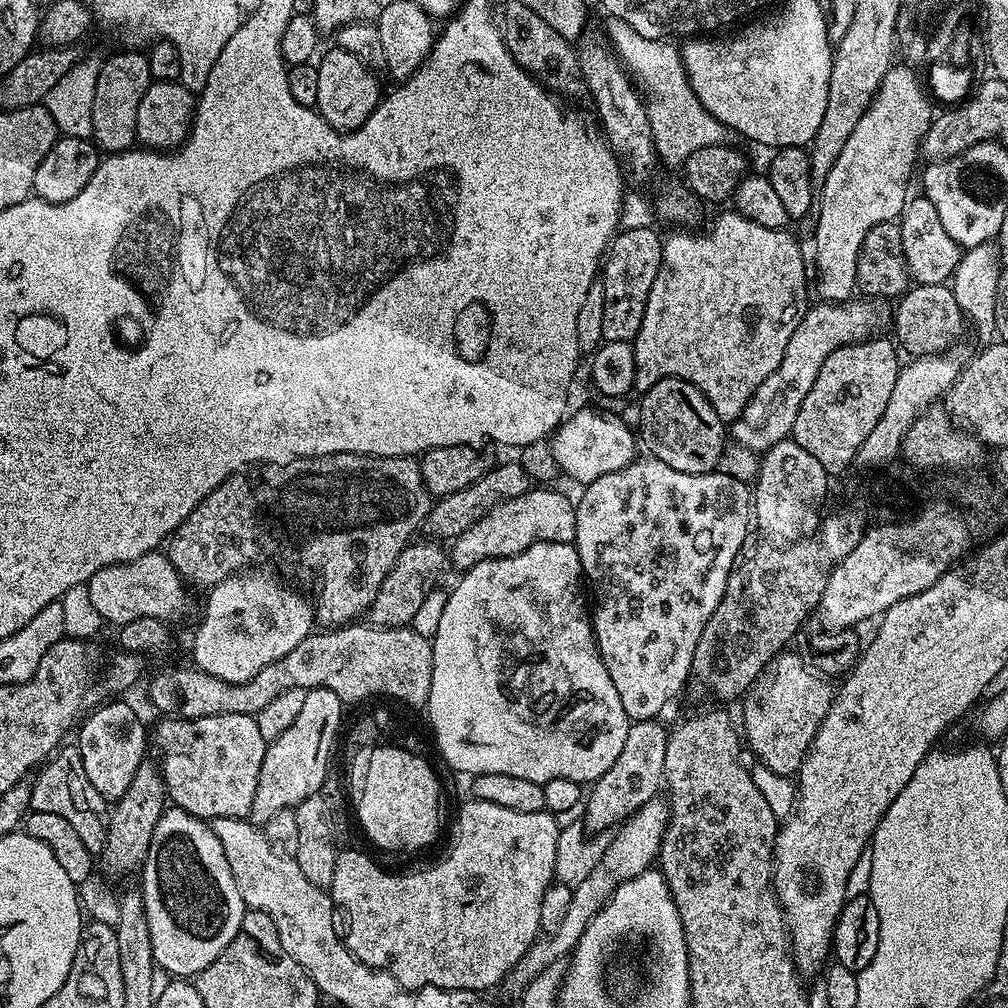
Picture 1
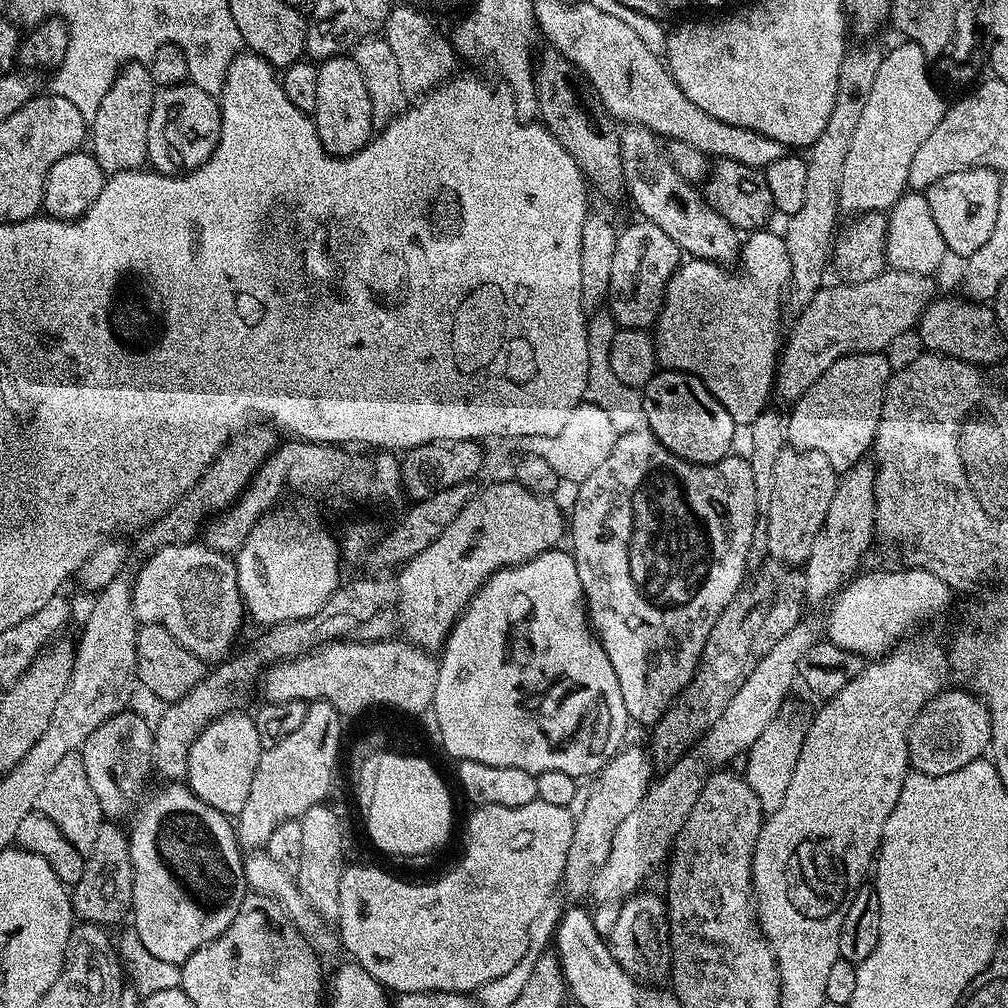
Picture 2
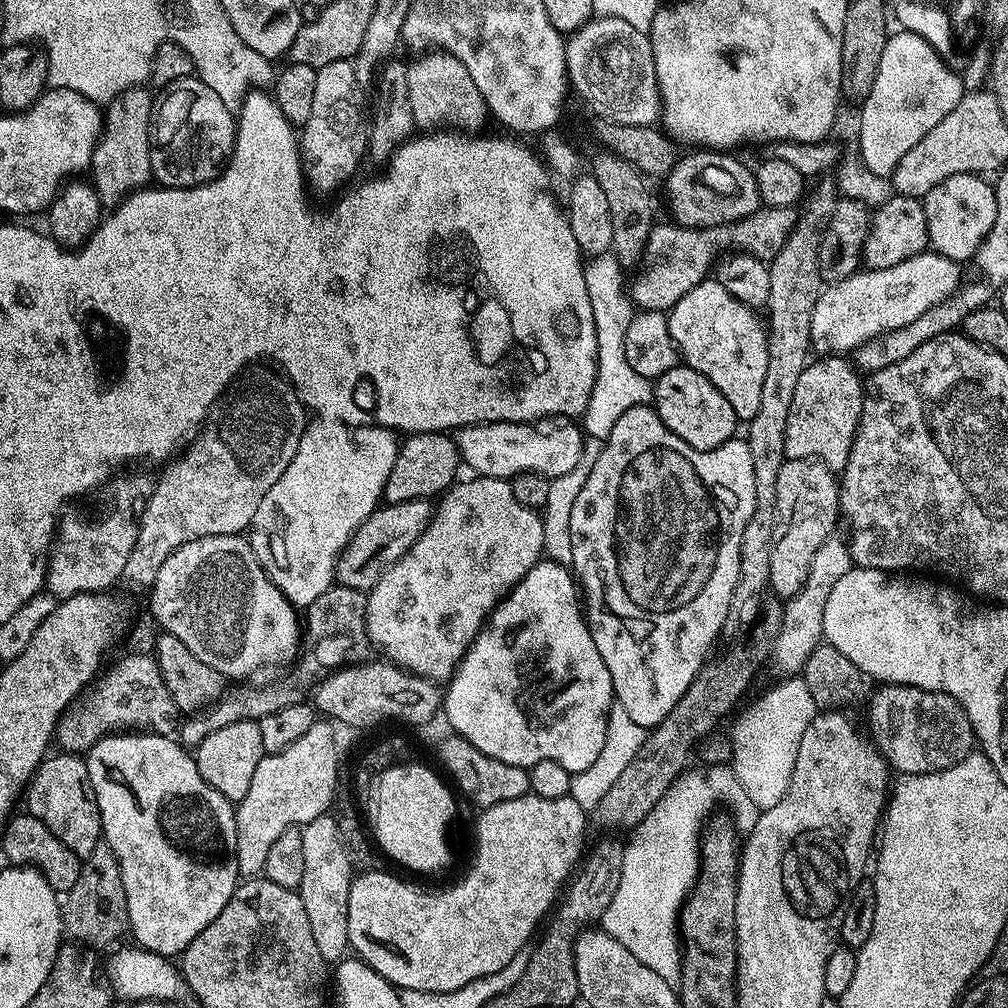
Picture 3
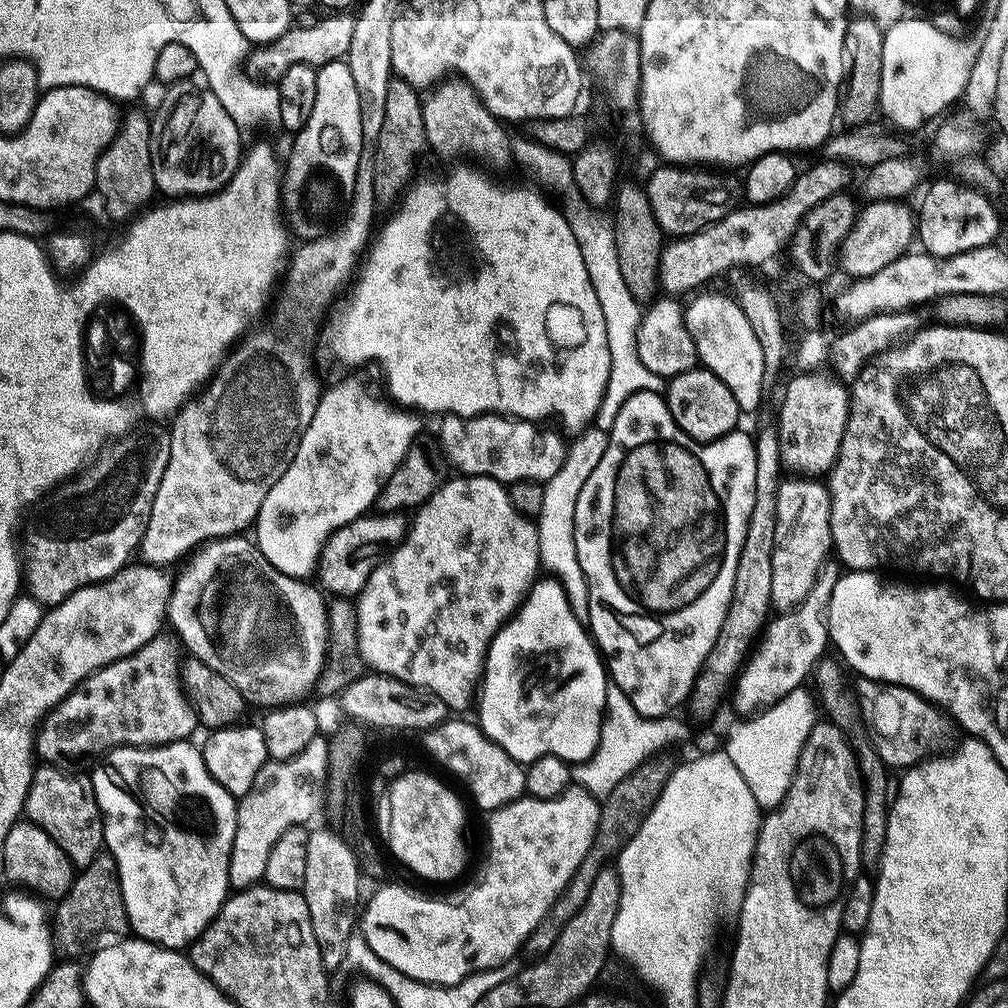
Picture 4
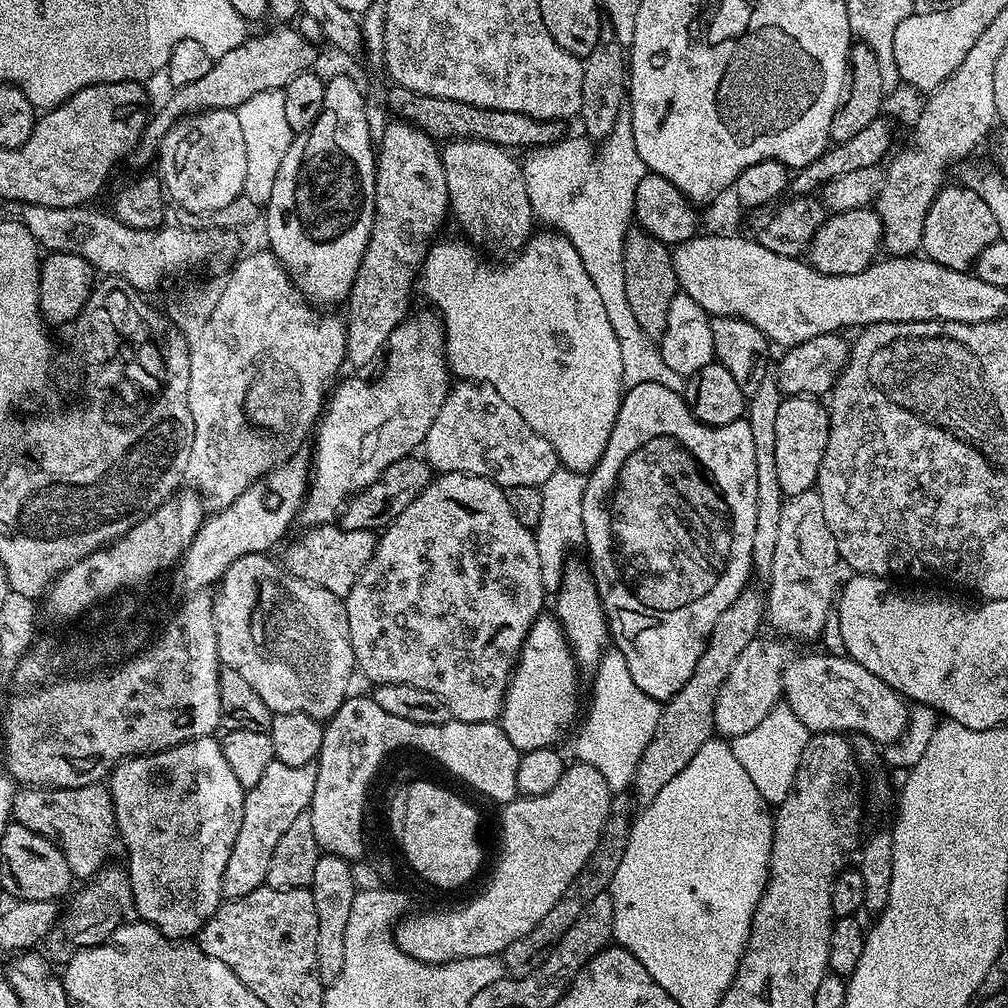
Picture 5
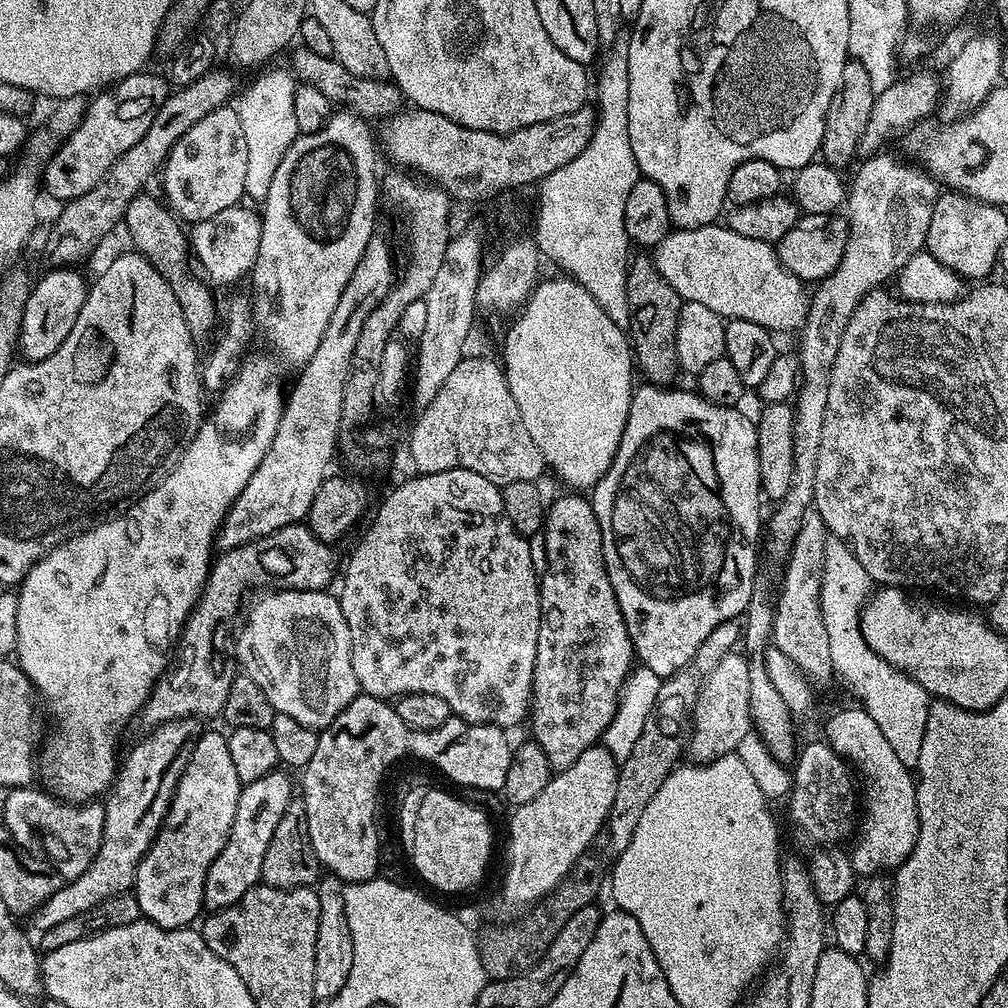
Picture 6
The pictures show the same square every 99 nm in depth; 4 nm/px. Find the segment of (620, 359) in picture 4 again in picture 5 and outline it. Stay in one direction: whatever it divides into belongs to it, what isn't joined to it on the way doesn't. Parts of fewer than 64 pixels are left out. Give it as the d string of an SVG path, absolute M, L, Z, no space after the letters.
M621 110L614 122L614 130L599 141L598 147L591 139L583 135L559 140L557 144L533 151L523 157L522 167L526 178L526 195L530 197L533 217L540 220L541 225L555 230L565 236L578 250L578 258L582 258L582 266L586 266L586 274L590 274L590 282L594 282L594 290L602 298L602 307L606 310L606 319L614 329L614 338L618 338L618 350L622 353L622 382L624 388L642 386L642 382L658 382L658 386L666 386L666 390L683 393L686 378L676 371L670 370L666 362L662 362L660 349L647 336L634 319L634 310L630 310L630 298L626 298L626 266L624 265L624 239L628 229L633 227L634 194L638 190L638 182L642 182L646 171L642 157L638 154L638 146L634 146L634 126L631 111Z

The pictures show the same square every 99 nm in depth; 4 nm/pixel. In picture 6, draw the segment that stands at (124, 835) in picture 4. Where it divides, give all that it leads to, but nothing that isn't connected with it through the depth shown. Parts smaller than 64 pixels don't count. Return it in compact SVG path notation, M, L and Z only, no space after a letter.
M201 731L164 825L138 866L134 895L143 919L163 928L187 928L201 919L207 874L228 844L234 816L238 814L241 787L230 759L227 735L223 731Z

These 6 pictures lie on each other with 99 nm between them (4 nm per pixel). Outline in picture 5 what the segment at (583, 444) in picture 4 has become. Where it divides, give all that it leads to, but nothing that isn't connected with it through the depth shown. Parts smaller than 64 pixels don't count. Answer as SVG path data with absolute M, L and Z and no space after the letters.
M561 466L550 474L550 477L539 488L542 494L541 521L538 522L533 532L535 545L538 546L542 582L547 593L552 594L560 589L561 578L566 567L564 551L572 544L579 545L583 541L582 498L585 496L587 485L587 477L583 473Z

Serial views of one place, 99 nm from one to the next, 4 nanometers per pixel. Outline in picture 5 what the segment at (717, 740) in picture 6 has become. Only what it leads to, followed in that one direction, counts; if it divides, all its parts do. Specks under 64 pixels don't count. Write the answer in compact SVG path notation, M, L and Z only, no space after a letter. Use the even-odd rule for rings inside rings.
M757 638L738 654L738 662L730 666L730 674L726 682L722 682L722 690L718 690L718 702L714 702L714 722L716 732L724 738L735 738L754 730L775 704L781 703L784 687L782 674L788 665L790 653L789 645L776 640ZM777 640L777 641L776 641ZM784 643L784 644L779 644Z

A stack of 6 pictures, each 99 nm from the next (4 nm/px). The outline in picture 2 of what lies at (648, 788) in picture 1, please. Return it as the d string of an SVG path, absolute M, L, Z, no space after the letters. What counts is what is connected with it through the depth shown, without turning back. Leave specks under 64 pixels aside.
M621 747L616 755L611 756L604 763L604 767L595 773L592 785L587 785L588 797L586 798L586 806L583 807L582 814L574 817L576 825L574 826L574 834L570 842L570 854L566 854L566 866L564 867L564 878L562 881L562 892L568 896L573 896L573 901L580 902L583 896L587 897L591 890L591 884L594 882L594 876L601 870L603 864L610 854L610 846L613 841L614 834L617 833L618 826L625 821L627 814L638 806L638 802L642 801L647 790L654 781L654 765L650 759L649 753L644 752L640 748Z

